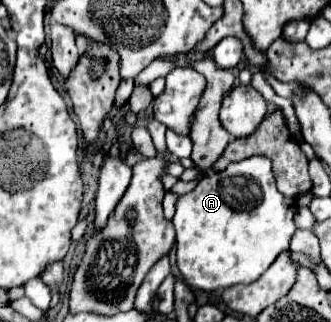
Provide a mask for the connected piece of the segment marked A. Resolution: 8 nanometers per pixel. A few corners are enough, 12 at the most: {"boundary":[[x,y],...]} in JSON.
{"boundary":[[264,156],[208,172],[172,218],[178,270],[212,292],[288,250],[296,200]]}

